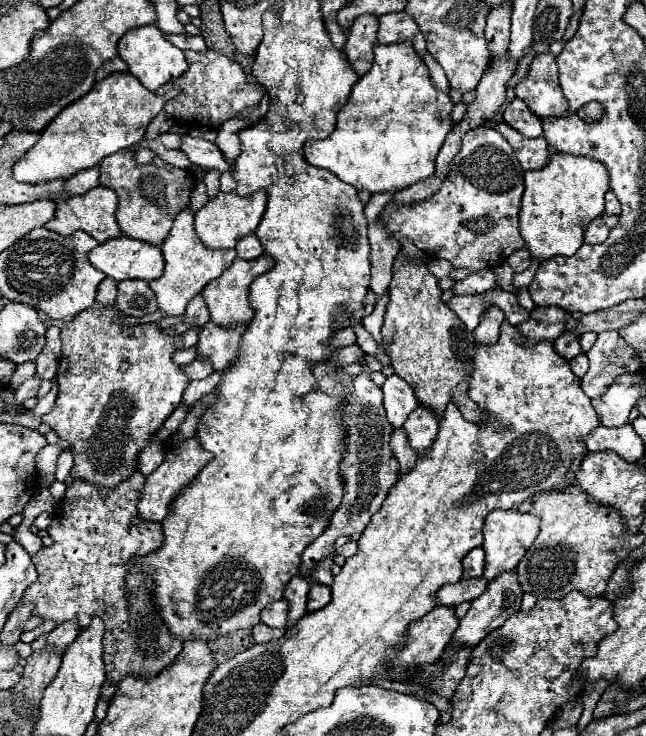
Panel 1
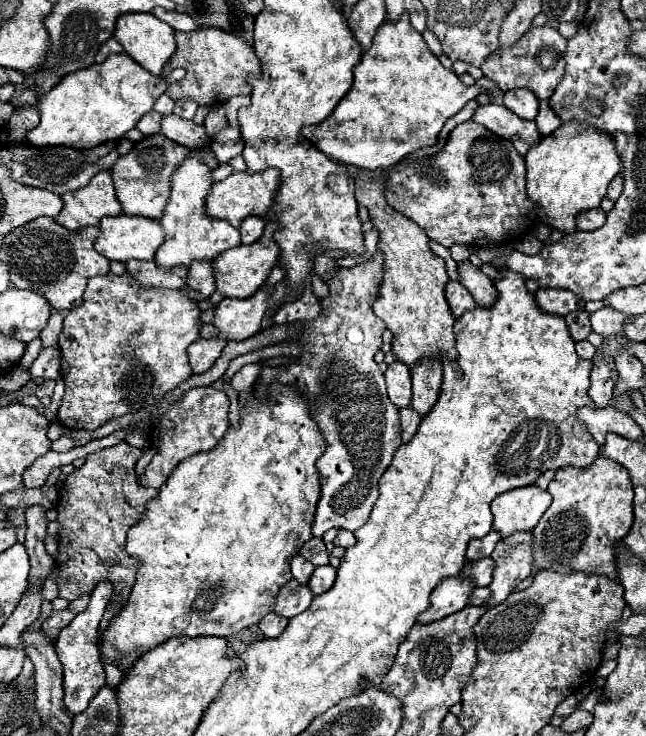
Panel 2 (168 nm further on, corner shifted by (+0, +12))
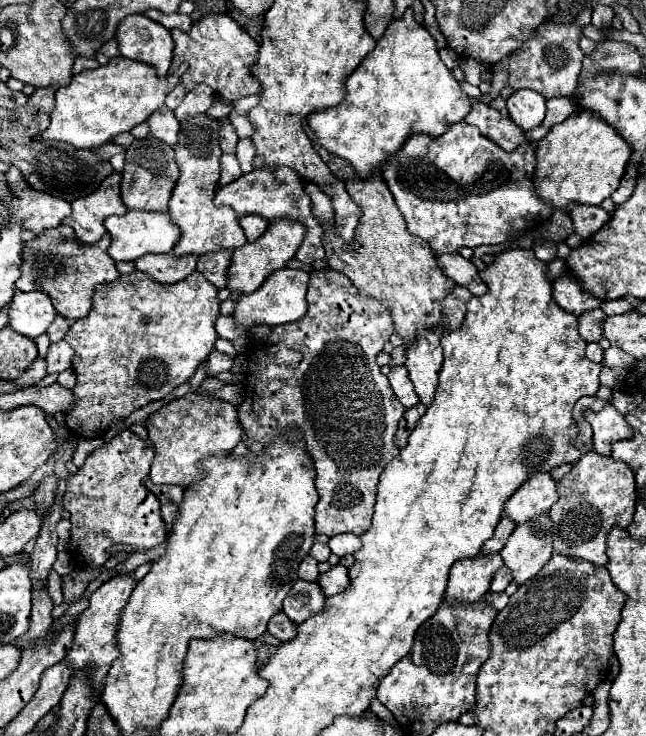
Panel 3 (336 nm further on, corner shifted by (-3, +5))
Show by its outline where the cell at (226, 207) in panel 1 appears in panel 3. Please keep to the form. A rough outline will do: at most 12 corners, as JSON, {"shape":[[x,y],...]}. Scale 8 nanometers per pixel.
{"shape":[[261,167],[219,187],[215,205],[239,217],[297,219],[307,227],[295,257],[327,261],[323,229],[303,179]]}

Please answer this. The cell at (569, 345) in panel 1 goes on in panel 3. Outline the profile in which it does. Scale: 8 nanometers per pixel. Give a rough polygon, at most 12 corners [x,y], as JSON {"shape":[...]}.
{"shape":[[603,309],[579,315],[579,333],[591,343],[601,339]]}

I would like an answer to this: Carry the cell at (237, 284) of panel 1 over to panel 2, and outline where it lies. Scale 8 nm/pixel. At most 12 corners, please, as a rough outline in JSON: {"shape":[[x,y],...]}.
{"shape":[[274,232],[212,262],[224,298],[252,296],[278,262]]}

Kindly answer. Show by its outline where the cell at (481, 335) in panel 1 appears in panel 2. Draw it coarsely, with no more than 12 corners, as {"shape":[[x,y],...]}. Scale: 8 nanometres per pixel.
{"shape":[[470,262],[458,266],[460,284],[480,308],[498,300],[494,282]]}

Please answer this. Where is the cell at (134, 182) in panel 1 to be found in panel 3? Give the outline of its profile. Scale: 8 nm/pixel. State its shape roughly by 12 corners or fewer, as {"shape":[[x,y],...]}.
{"shape":[[155,137],[125,151],[127,209],[167,211],[179,169]]}

